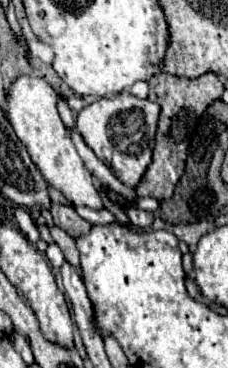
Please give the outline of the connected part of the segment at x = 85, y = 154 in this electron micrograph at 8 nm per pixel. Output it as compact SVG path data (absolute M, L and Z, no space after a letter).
M72 131L70 135L72 135L72 141L74 141L74 145L76 145L76 149L78 149L78 155L82 157L86 169L88 169L88 171L90 171L90 173L92 173L92 175L102 183L102 185L110 187L114 193L122 195L122 197L128 199L128 201L130 201L132 197L136 197L132 189L128 189L124 183L118 183L118 179L114 177L114 173L110 171L110 167L106 167L106 165L104 165L104 163L94 155L94 151L84 143L84 139L82 139L80 133Z

